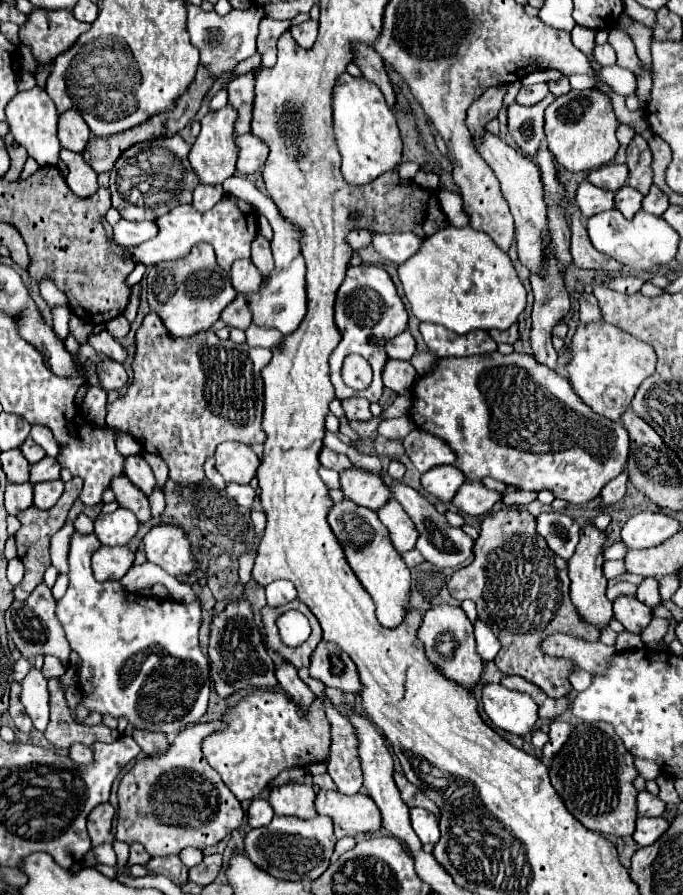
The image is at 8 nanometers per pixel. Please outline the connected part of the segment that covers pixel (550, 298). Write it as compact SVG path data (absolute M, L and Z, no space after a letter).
M553 254L547 258L547 276L535 276L531 274L531 286L535 294L535 306L533 306L533 326L531 326L531 346L533 356L539 364L555 370L557 368L557 352L551 344L551 328L563 320L563 316L569 312L569 294L567 290L561 290L561 278L559 268L553 260Z

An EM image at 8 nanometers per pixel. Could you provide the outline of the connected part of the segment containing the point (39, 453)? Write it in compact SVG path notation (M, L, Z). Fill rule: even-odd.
M27 438L27 440L23 442L21 452L23 452L23 456L25 456L31 464L35 464L35 462L39 462L39 460L45 458L45 450L41 450L41 446L37 446L31 438Z

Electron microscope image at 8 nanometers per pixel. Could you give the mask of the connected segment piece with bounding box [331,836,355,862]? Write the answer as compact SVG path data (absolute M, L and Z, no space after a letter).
M345 836L345 838L339 838L337 840L337 844L335 844L335 850L333 850L333 862L343 854L343 852L347 852L347 850L351 850L355 846L355 838L351 838L351 836Z

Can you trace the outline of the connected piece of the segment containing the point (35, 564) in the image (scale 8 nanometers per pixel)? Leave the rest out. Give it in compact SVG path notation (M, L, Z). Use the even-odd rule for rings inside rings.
M73 476L69 482L65 482L65 492L61 496L61 500L51 508L51 510L37 510L35 506L31 506L29 510L21 512L17 518L21 522L21 528L17 530L15 534L15 540L17 540L17 552L19 552L19 560L25 564L25 576L23 580L15 586L15 598L17 600L25 600L39 584L41 584L41 578L43 578L43 572L49 568L49 540L51 536L65 524L67 520L67 512L71 510L73 502L79 498L79 492L81 492L81 478Z

